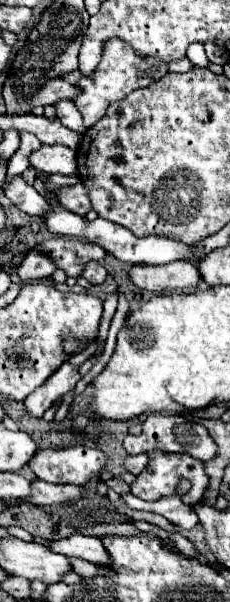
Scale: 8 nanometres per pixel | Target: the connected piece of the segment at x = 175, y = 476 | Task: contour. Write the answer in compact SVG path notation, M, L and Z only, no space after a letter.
M150 452L148 454L148 464L146 468L136 476L136 480L130 484L130 492L142 500L154 502L160 500L164 496L174 496L176 486L182 478L188 478L192 482L192 488L182 496L182 502L188 506L196 506L202 502L202 496L206 492L206 484L208 484L208 476L204 472L204 462L182 454L168 454L168 452Z

